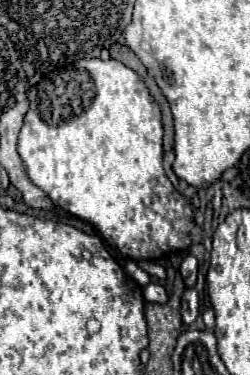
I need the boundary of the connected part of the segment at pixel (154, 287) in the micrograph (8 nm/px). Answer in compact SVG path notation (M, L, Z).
M150 282L150 284L144 288L144 298L146 298L148 302L158 302L158 304L164 304L164 302L168 300L166 290L164 290L160 284L154 284L154 282Z

